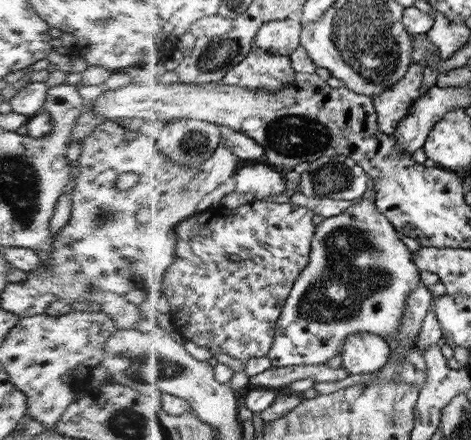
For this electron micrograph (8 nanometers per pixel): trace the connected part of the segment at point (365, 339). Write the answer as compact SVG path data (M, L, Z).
M370 331L352 335L346 343L343 366L355 375L381 371L392 359L393 348L382 335Z

